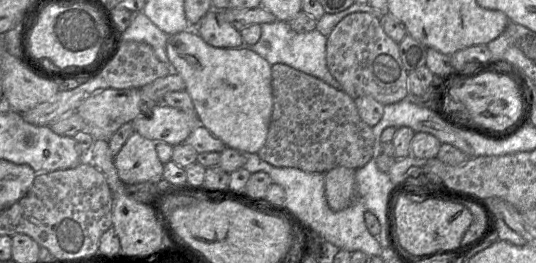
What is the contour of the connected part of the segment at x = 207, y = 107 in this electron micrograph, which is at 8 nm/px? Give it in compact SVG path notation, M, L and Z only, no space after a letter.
M191 28L169 35L166 52L172 71L178 73L185 81L186 91L191 96L198 116L198 123L221 139L226 147L243 153L258 153L266 141L273 113L271 64L245 44L239 48L213 47Z

